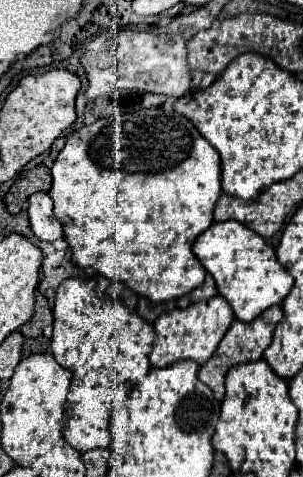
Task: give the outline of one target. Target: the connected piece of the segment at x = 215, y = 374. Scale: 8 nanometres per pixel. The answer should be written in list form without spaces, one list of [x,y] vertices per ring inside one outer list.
[[[275,305],[275,307],[269,307],[267,311],[263,311],[257,319],[253,319],[253,321],[249,321],[249,323],[241,323],[239,319],[235,319],[235,321],[231,323],[229,331],[225,333],[225,337],[223,337],[223,341],[219,343],[217,351],[213,353],[213,357],[211,357],[205,365],[201,365],[201,369],[199,369],[199,379],[201,379],[205,385],[211,387],[215,399],[221,401],[221,399],[225,397],[225,375],[227,375],[227,371],[229,371],[233,365],[247,363],[247,361],[259,361],[259,359],[263,357],[263,351],[269,347],[271,337],[273,337],[273,329],[275,329],[275,325],[281,321],[281,317],[283,317],[283,311],[281,311],[279,305]]]

